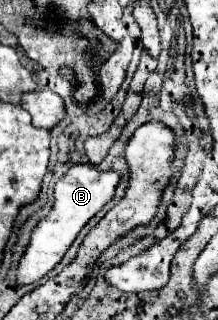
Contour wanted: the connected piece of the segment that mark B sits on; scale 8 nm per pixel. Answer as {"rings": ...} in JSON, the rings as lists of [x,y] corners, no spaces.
{"rings":[[[93,164],[73,166],[61,180],[55,184],[55,204],[47,218],[43,218],[31,234],[29,248],[25,250],[21,264],[17,268],[17,284],[33,284],[53,270],[81,232],[81,228],[113,198],[121,174],[115,170],[99,170]]]}

